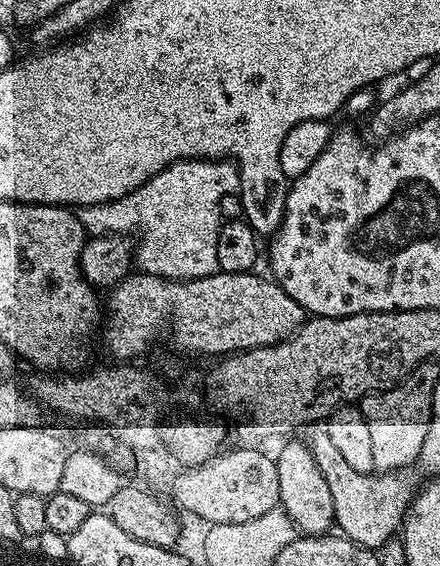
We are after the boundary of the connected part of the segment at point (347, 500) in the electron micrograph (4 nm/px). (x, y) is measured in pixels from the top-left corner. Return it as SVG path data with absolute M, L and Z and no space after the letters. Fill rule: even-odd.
M305 423L302 428L302 441L312 451L314 461L326 477L330 497L334 497L335 526L345 539L352 539L364 547L378 549L387 539L393 538L405 522L408 507L414 498L414 486L407 470L382 471L379 473L358 473L346 465L338 453L338 448L322 430L320 423Z

